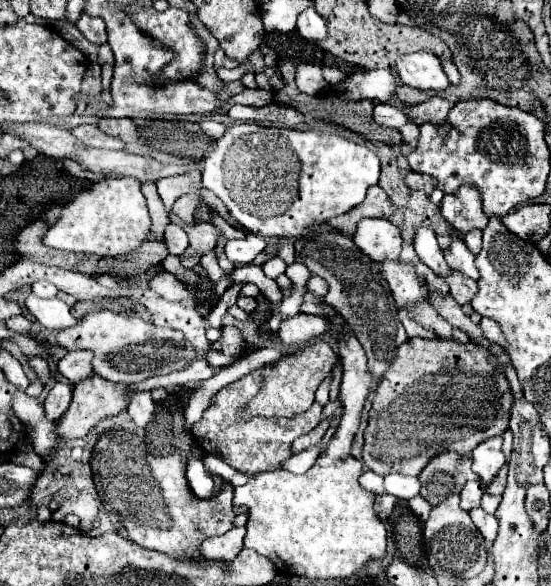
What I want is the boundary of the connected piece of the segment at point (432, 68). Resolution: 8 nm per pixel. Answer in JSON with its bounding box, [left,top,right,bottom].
[396,52,450,90]

